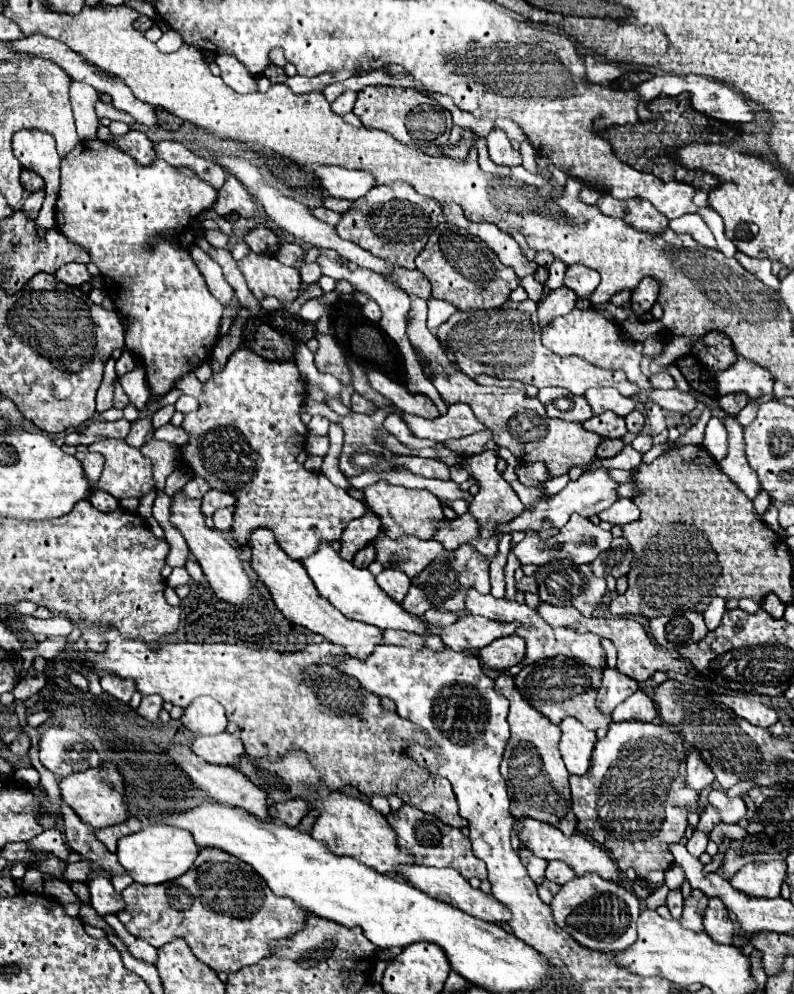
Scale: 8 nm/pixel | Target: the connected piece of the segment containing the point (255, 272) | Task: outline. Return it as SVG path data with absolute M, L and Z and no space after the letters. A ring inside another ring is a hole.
M250 253L238 261L242 275L256 299L274 295L282 302L292 302L302 287L300 273L294 267L282 265L274 257Z

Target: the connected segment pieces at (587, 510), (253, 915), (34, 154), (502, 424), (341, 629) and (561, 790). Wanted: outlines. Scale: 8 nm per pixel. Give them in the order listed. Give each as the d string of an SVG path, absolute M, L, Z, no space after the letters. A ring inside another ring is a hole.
M596 469L590 473L582 473L576 481L570 481L560 493L556 495L542 495L540 499L536 499L530 507L524 507L524 511L510 519L508 523L500 523L496 525L498 533L512 533L512 531L524 531L524 533L538 533L540 529L544 529L544 525L552 525L552 527L564 527L570 519L572 513L584 515L584 517L592 517L598 515L600 511L608 509L618 497L616 497L616 481L612 481L606 473L606 469Z
M200 849L194 865L182 877L160 883L160 885L140 885L132 883L122 893L126 907L118 915L126 931L138 939L148 941L152 947L160 949L174 939L184 939L198 961L210 965L214 971L234 973L246 965L258 963L274 953L272 943L296 935L306 925L306 913L292 899L276 897L266 881L244 861L220 849Z
M20 129L12 137L12 149L22 169L36 171L45 182L45 198L36 227L54 227L56 195L60 189L60 155L56 153L54 137L36 129Z
M412 297L412 307L410 307L410 321L406 325L406 335L412 343L412 347L428 361L422 361L422 371L424 375L434 383L438 389L440 397L444 403L468 403L480 423L484 423L492 435L498 447L508 447L514 457L524 459L524 461L542 461L548 467L550 477L564 475L568 473L570 467L586 465L594 459L596 447L602 441L600 435L586 431L580 423L568 423L564 419L550 419L546 417L544 405L532 397L524 397L524 391L516 389L506 389L506 387L484 387L470 379L466 373L462 373L456 365L452 365L442 351L438 339L428 331L426 327L426 315L428 307L426 301L420 297Z
M256 529L250 537L250 549L252 549L252 567L264 581L264 585L270 589L270 595L276 603L276 607L282 611L282 615L296 625L304 625L314 633L324 635L328 641L338 643L346 647L346 653L356 659L366 659L372 649L382 643L382 631L368 623L358 623L348 617L344 617L336 607L332 607L324 597L318 595L316 587L312 587L312 579L308 577L306 569L300 561L290 559L274 541L270 529Z
M500 675L496 677L496 689L510 701L510 741L504 751L504 759L500 765L502 777L508 785L508 795L512 797L510 811L514 815L528 815L532 819L548 821L564 835L572 835L576 831L576 815L570 807L570 787L568 777L570 773L564 767L564 761L558 751L560 743L560 727L552 725L544 715L540 715L526 699L520 697L520 693L514 687L512 675Z

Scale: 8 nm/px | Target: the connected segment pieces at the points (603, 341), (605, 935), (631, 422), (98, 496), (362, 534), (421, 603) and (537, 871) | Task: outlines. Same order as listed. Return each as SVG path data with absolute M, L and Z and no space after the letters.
M572 309L564 317L556 317L550 327L542 333L542 343L546 349L560 357L576 355L596 367L604 369L622 369L628 375L628 381L636 383L640 389L652 389L646 381L646 377L640 371L640 359L642 359L642 345L630 339L624 339L620 333L620 327L602 315L598 315L594 309Z
M584 873L568 881L550 903L554 921L568 931L580 945L594 951L622 951L636 941L636 919L640 915L640 903L634 893L622 885L604 881L600 875Z
M634 409L634 411L632 411L630 415L626 415L624 419L626 419L626 425L628 425L628 431L630 431L630 433L634 433L634 435L642 433L642 429L644 429L644 415L642 415L638 409Z
M94 489L94 491L92 491L90 503L92 503L96 509L104 511L104 513L118 509L118 501L116 501L110 493L104 493L104 491L100 491L100 489Z
M366 511L360 519L350 521L350 525L344 529L342 539L340 539L342 559L352 561L354 553L366 547L366 543L374 539L376 535L380 535L380 519L372 511Z
M412 583L408 595L404 597L404 601L402 601L400 605L402 605L404 611L408 611L408 613L412 613L412 615L416 615L416 617L422 617L422 615L430 609L428 599L426 599L424 593L420 591L420 587L414 585L414 583Z
M522 849L522 851L520 851L520 859L522 859L524 867L528 869L530 879L538 885L538 883L544 879L544 869L546 869L548 861L544 861L544 859L540 859L540 857L532 855L528 849Z

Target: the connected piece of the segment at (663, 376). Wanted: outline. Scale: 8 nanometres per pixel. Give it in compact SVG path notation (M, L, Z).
M654 373L650 377L650 383L652 387L660 387L660 389L674 389L674 379L668 375L668 373Z

